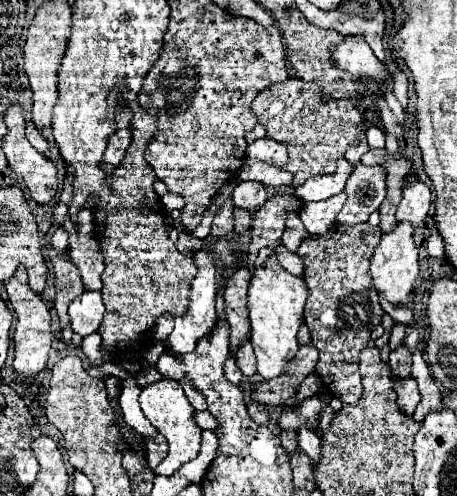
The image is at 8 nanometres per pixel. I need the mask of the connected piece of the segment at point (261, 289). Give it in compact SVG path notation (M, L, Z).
M261 249L255 261L255 275L249 285L249 319L251 319L251 341L257 357L257 373L263 379L275 379L283 373L285 365L295 357L299 343L297 333L303 321L303 307L305 307L305 281L303 277L289 275L275 255L275 249Z

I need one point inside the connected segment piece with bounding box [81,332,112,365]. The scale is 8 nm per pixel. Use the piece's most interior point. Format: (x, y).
(91, 345)

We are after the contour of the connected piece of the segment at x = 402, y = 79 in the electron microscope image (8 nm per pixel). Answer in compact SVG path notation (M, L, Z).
M399 73L393 77L393 83L395 83L395 97L401 101L402 107L406 108L408 105L407 77Z

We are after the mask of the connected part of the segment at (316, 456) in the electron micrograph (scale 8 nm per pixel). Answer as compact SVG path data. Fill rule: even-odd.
M299 429L299 449L307 453L307 457L311 459L311 465L317 467L321 459L321 437L309 429Z

